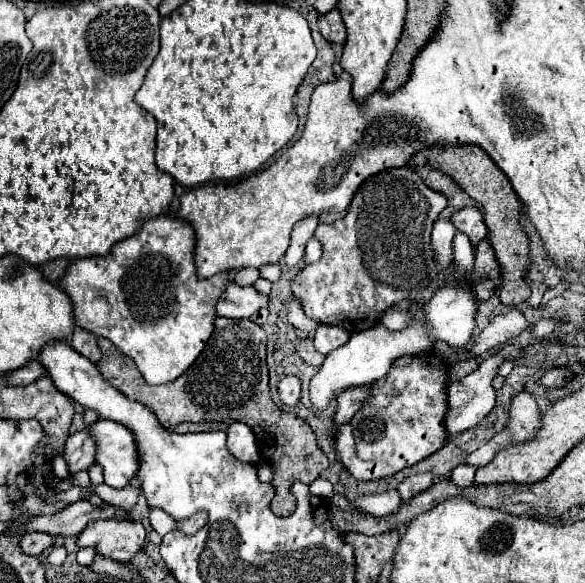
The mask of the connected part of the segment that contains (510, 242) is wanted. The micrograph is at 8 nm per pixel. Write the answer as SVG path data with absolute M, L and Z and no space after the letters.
M464 145L464 147L434 147L424 149L416 153L410 161L412 165L430 165L434 169L440 169L444 175L452 177L474 201L482 205L484 221L488 225L488 237L496 251L496 259L502 267L502 291L500 299L504 305L518 305L530 297L530 287L524 281L530 259L528 259L528 237L522 231L522 225L518 223L520 213L520 201L514 193L508 177L494 165L494 161L476 145Z

